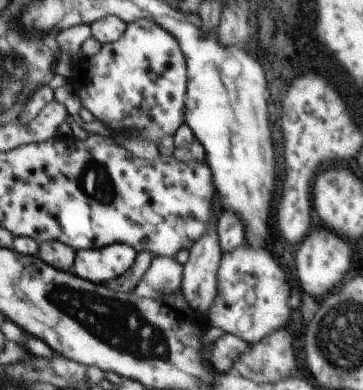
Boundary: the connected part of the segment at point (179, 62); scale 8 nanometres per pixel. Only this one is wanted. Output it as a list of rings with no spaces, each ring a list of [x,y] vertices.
[[[137,19],[127,24],[122,38],[106,42],[92,57],[83,57],[72,65],[72,73],[69,81],[81,99],[81,107],[93,113],[96,120],[106,122],[115,131],[114,135],[142,136],[159,145],[163,137],[174,135],[185,122],[187,83],[190,81],[187,58],[175,36],[151,19]]]

